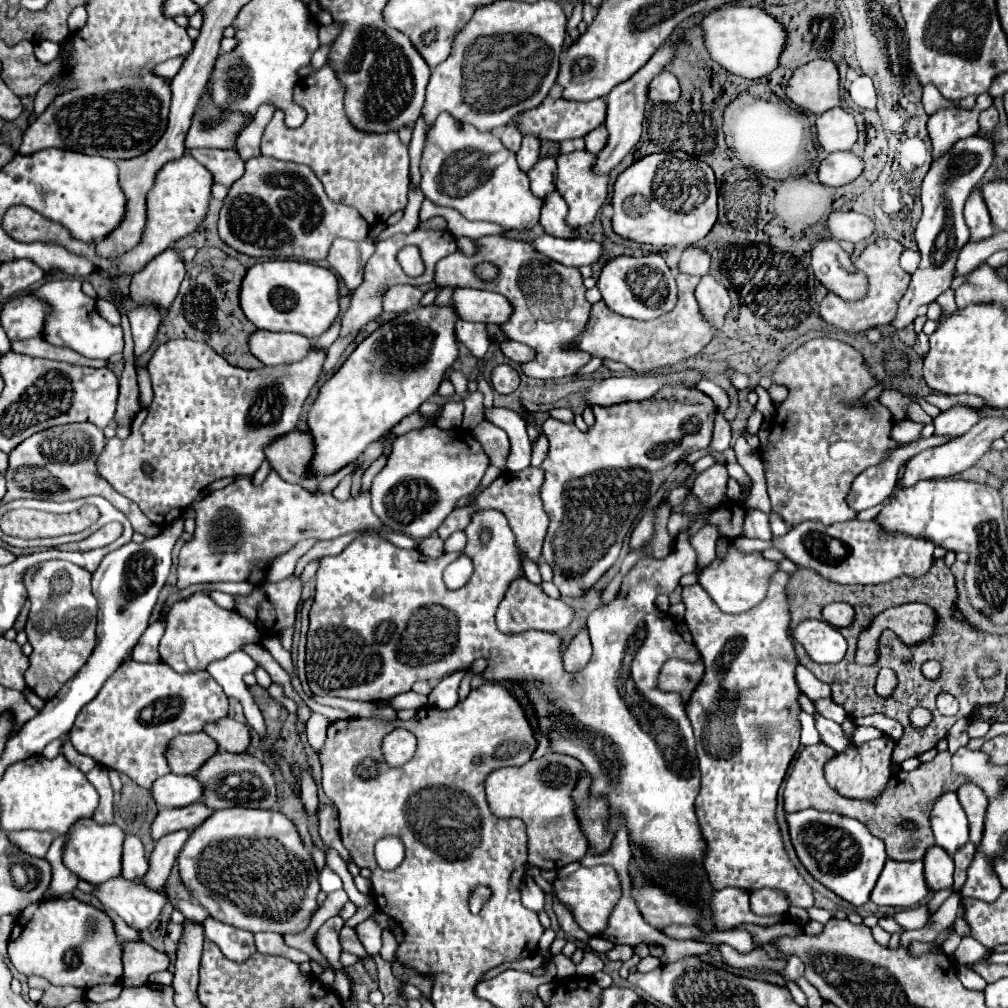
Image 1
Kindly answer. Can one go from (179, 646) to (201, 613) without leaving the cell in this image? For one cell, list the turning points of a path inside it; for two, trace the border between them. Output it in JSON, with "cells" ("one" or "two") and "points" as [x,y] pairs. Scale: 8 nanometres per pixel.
{"cells":"one","points":[[179,641],[200,635]]}

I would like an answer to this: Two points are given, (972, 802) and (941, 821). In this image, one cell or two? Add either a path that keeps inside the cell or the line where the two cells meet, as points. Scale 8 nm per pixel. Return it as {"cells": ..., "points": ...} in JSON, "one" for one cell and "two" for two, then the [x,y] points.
{"cells":"two","points":[[956,792],[958,800],[960,801],[960,805],[962,805],[967,815],[967,820],[969,823],[969,840]]}

